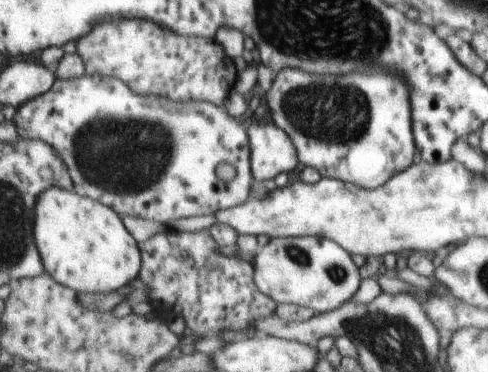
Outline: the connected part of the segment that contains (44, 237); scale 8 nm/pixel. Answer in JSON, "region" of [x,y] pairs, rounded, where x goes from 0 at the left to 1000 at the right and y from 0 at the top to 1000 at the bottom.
{"region":[[[121,500],[92,511],[72,554],[72,651],[88,696],[92,731],[162,790],[223,790],[268,763],[277,747],[285,750],[293,723],[289,667],[260,608],[252,608],[248,586],[250,578],[236,562],[193,532],[174,530],[158,511],[133,511]]]}

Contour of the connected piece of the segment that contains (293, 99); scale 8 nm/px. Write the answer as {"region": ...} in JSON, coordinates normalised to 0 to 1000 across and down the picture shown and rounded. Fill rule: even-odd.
{"region":[[[588,183],[568,204],[559,237],[551,242],[551,323],[586,349],[602,374],[613,430],[625,446],[648,452],[666,478],[719,489],[744,505],[773,505],[805,468],[830,457],[846,435],[842,425],[855,401],[846,398],[848,382],[842,376],[848,371],[844,323],[838,323],[844,280],[834,269],[844,253],[834,253],[826,231],[830,215],[826,199],[814,210],[809,199],[785,199],[777,188],[727,188],[711,210],[691,210],[637,204],[609,183]],[[711,398],[719,398],[727,419],[711,419]]]}

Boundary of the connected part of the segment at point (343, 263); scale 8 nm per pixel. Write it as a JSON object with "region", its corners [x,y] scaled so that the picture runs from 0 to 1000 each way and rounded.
{"region":[[[619,634],[613,640],[557,640],[529,675],[518,704],[523,715],[523,763],[539,790],[564,804],[566,815],[596,815],[633,825],[645,841],[672,841],[709,820],[732,780],[736,742],[719,680],[674,640]]]}

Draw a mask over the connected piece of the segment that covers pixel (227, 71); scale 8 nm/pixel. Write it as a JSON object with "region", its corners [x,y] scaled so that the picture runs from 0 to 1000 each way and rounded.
{"region":[[[309,54],[211,59],[168,102],[170,108],[160,110],[156,129],[158,140],[170,151],[178,202],[242,210],[291,261],[318,253],[318,258],[338,258],[359,274],[436,274],[445,285],[461,285],[469,263],[469,242],[482,226],[486,183],[477,177],[477,161],[461,145],[461,129],[453,118],[420,118],[420,113],[412,118],[412,108],[404,102],[375,108],[375,97],[355,91],[350,81],[322,70]]]}

